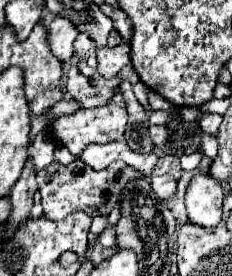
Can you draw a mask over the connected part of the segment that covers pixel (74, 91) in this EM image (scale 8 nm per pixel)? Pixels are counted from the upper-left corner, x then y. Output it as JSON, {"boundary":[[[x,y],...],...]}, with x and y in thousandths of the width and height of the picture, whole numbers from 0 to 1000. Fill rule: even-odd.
{"boundary":[[[319,214],[284,279],[284,322],[302,351],[345,366],[362,388],[440,388],[491,351],[526,286],[552,286],[569,301],[603,293],[560,228],[526,243],[500,279],[448,286],[414,250],[388,250],[362,214]]]}

